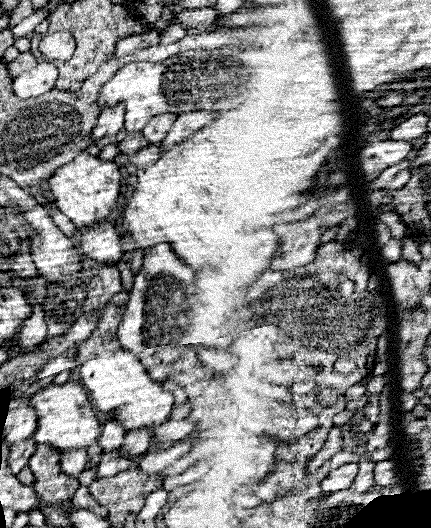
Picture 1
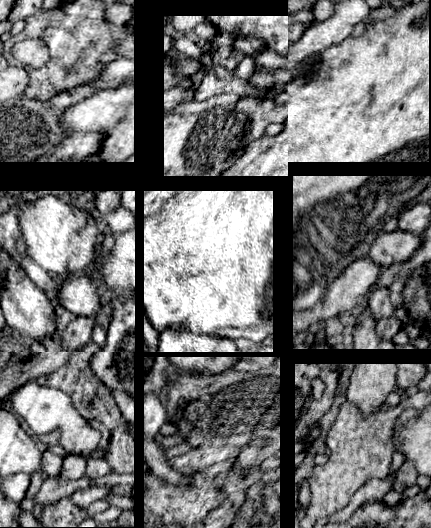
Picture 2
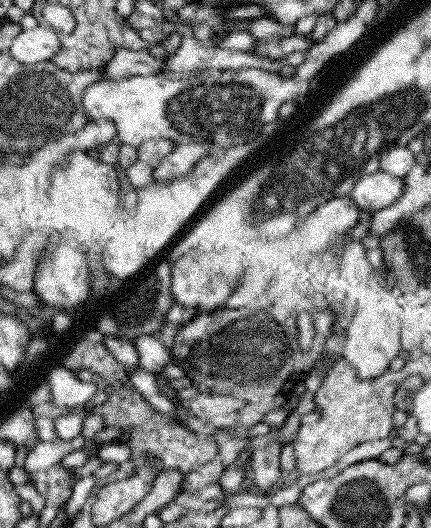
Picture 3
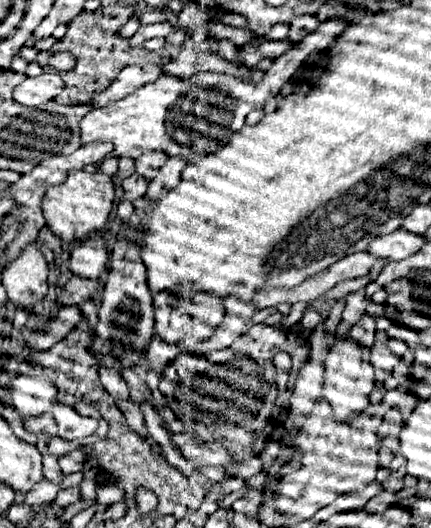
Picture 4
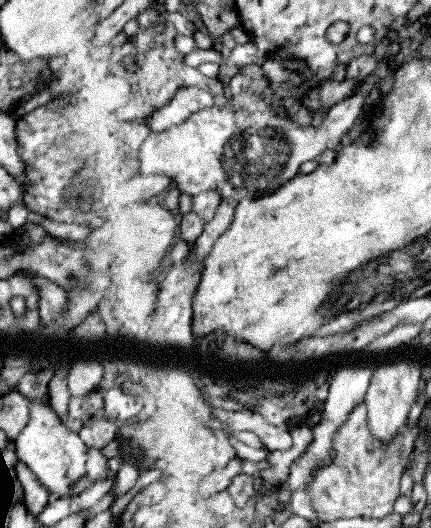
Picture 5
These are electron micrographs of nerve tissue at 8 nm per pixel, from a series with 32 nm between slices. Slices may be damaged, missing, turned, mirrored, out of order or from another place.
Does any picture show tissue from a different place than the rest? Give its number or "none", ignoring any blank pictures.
none

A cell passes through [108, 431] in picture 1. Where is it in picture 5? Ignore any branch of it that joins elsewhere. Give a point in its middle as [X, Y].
[98, 467]

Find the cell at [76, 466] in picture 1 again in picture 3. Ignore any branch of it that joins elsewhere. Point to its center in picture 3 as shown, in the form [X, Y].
[1, 455]

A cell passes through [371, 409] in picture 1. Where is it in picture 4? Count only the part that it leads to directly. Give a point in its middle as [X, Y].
[274, 519]

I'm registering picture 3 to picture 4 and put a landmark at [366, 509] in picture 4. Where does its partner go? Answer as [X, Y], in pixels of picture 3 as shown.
[378, 462]

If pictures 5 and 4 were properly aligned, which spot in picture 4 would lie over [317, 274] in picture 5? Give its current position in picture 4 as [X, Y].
[264, 229]

